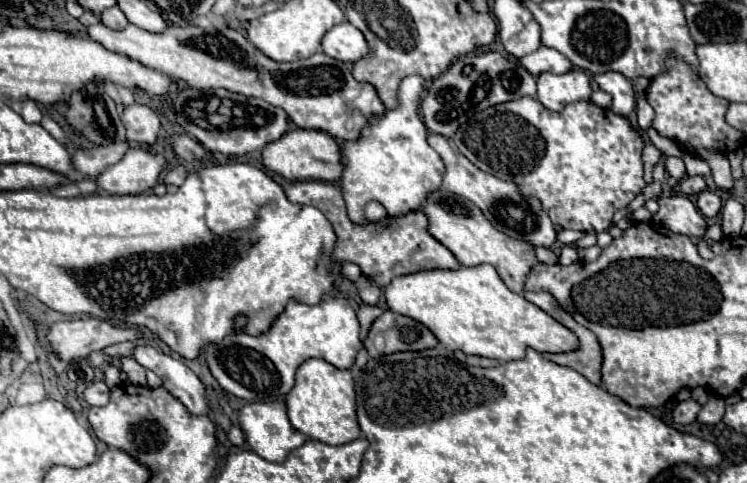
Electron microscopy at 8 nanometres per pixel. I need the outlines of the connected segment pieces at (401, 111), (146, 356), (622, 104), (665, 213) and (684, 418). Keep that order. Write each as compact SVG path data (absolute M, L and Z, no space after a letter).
M408 76L402 80L398 98L400 106L390 110L374 122L372 126L362 130L362 136L354 142L342 144L342 192L348 208L348 216L354 224L368 224L364 206L372 200L380 202L390 216L404 216L406 212L420 210L426 204L426 196L442 186L442 172L446 166L438 152L426 144L426 126L418 116L420 94L424 90L424 80L420 76Z
M146 344L134 346L132 356L146 370L156 372L164 380L164 388L176 400L180 400L192 414L206 414L208 400L204 394L204 384L180 360L174 360L166 356L162 350Z
M620 72L596 74L594 80L598 82L598 86L600 86L602 90L606 90L608 94L612 94L612 98L614 98L612 110L614 110L616 114L630 116L630 112L634 110L634 104L636 104L634 88L632 88L630 80L624 78Z
M670 196L656 198L660 210L654 214L656 224L664 224L664 228L686 234L690 238L704 238L708 224L700 210L686 196Z
M688 398L684 402L678 402L678 406L674 408L672 416L674 416L674 422L676 424L692 424L700 412L700 404L694 400L694 398Z

